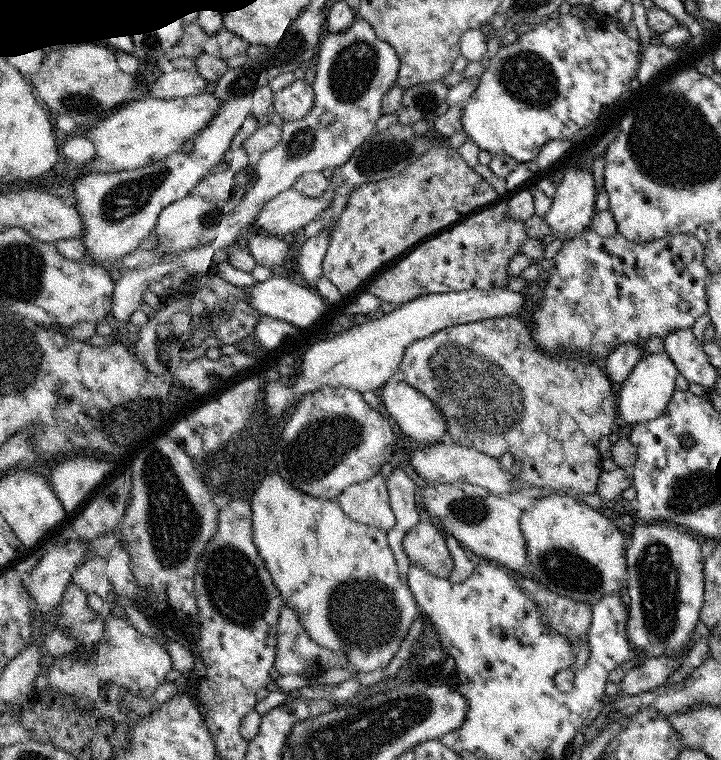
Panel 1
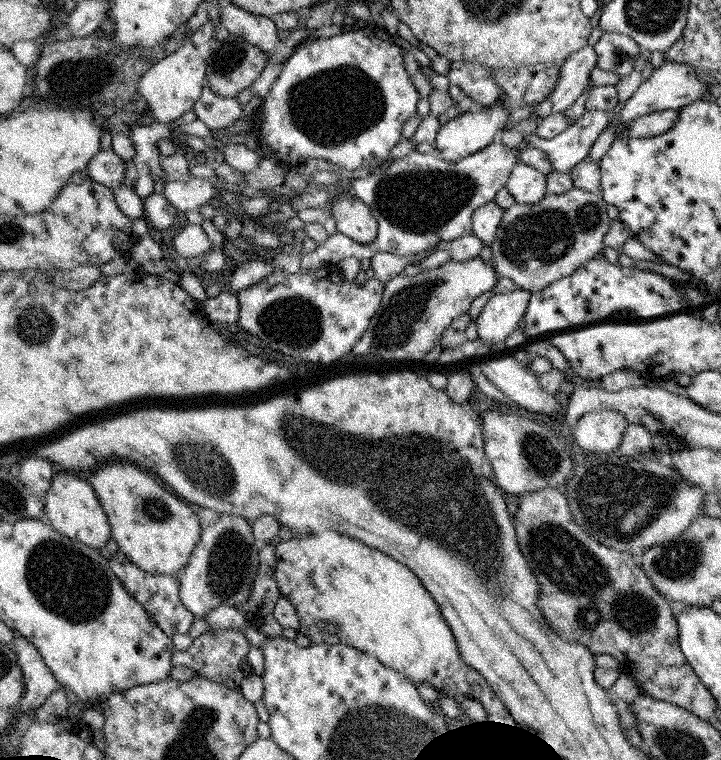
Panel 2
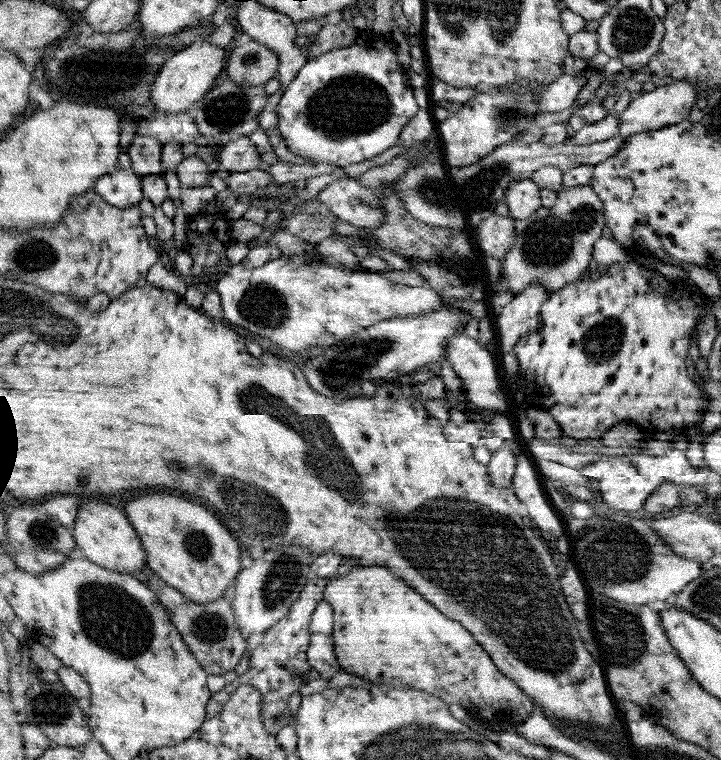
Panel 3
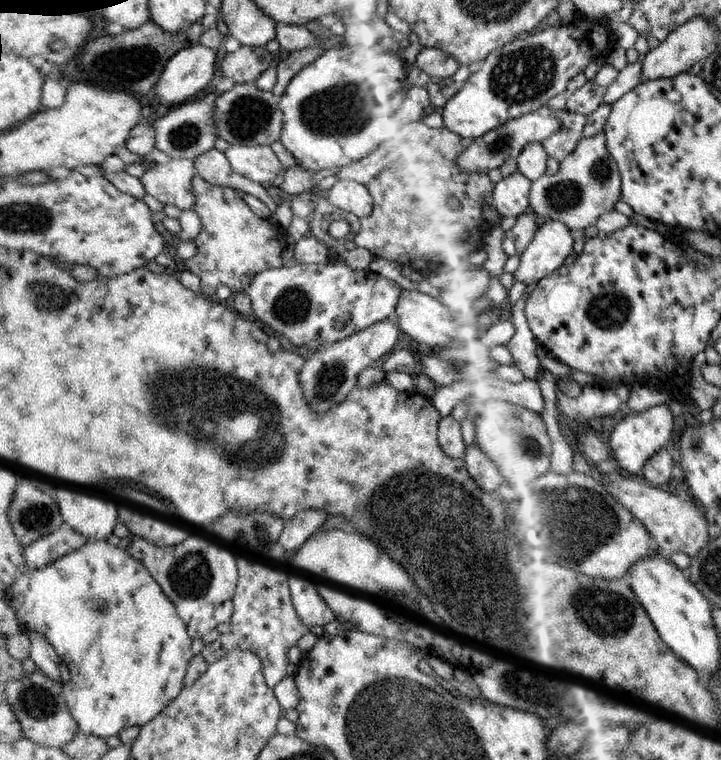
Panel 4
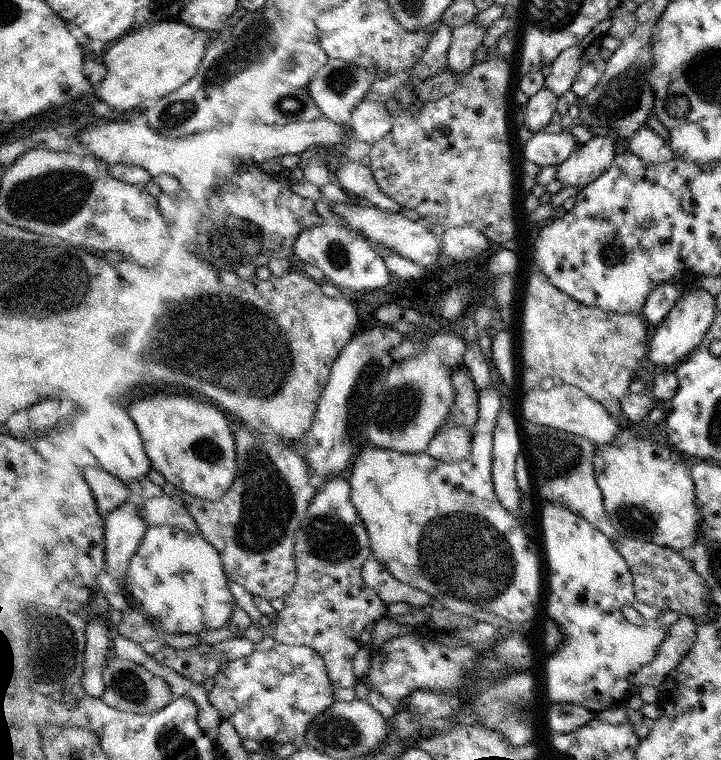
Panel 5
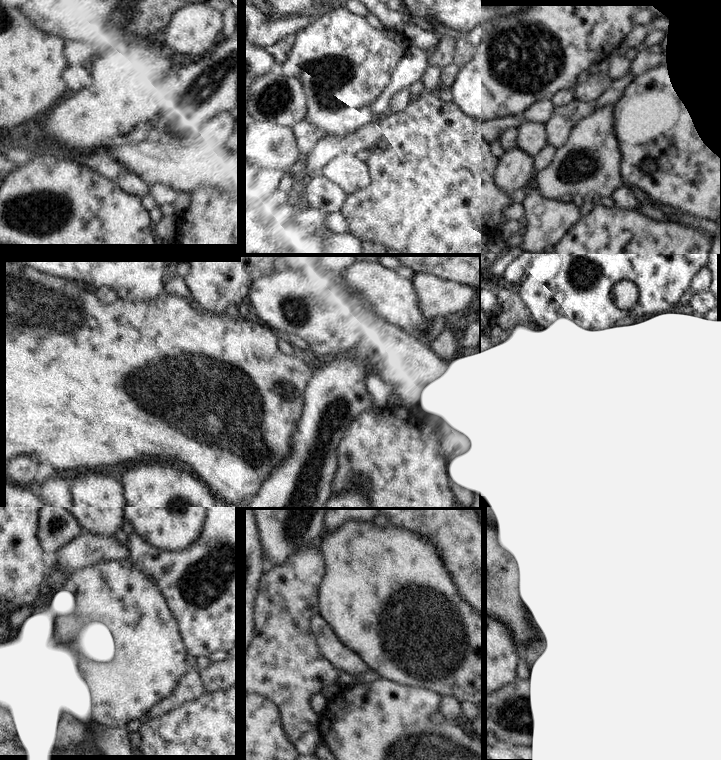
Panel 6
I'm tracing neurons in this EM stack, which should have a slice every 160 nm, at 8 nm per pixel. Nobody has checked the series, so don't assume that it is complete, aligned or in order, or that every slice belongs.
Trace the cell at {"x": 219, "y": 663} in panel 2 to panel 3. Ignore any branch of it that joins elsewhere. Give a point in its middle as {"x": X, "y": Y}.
{"x": 277, "y": 666}

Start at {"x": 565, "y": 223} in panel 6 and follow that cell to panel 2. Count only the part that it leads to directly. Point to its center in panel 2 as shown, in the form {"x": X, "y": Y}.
{"x": 503, "y": 315}

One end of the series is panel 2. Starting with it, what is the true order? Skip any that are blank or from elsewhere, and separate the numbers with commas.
2, 3, 4, 6, 5, 1

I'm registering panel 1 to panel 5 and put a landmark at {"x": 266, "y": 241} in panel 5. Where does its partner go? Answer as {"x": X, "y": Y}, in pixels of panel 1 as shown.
{"x": 213, "y": 321}

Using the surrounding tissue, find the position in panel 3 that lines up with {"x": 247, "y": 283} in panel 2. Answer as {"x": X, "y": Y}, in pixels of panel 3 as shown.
{"x": 223, "y": 274}

